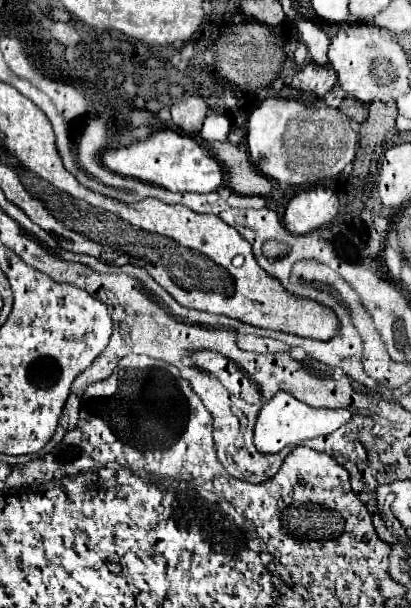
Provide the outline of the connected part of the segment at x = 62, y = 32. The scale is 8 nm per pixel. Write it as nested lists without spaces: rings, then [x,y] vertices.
[[[56,22],[52,26],[52,36],[58,38],[58,42],[62,42],[64,46],[74,46],[80,42],[76,28],[72,24],[66,24],[66,22]]]

